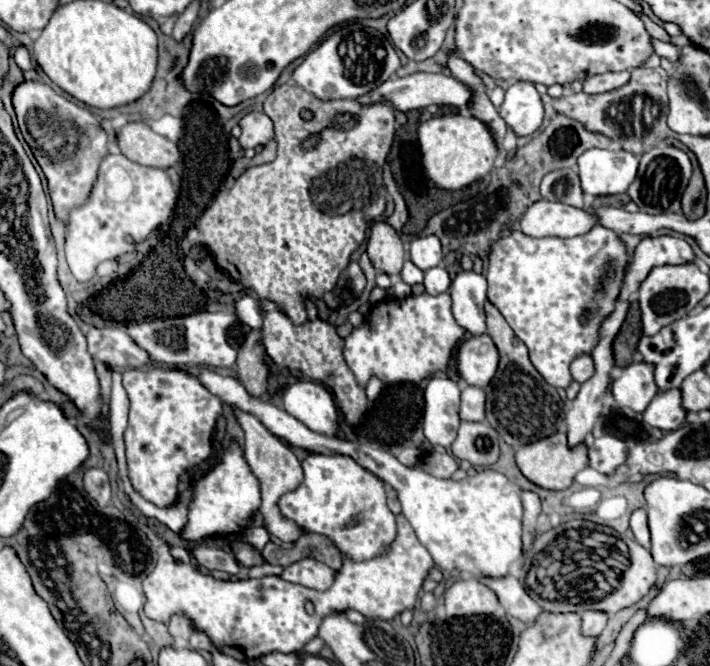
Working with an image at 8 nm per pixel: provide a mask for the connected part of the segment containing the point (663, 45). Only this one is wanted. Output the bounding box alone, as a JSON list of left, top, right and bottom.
[650,38,678,62]

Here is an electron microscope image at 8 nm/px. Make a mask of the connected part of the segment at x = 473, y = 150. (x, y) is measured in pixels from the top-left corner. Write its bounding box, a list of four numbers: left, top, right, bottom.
[418,112,500,190]

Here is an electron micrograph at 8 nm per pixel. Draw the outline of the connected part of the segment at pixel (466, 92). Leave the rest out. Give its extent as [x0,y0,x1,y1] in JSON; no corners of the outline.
[358,74,472,112]

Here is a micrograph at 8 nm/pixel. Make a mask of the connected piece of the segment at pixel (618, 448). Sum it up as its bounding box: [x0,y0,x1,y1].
[588,436,628,474]

